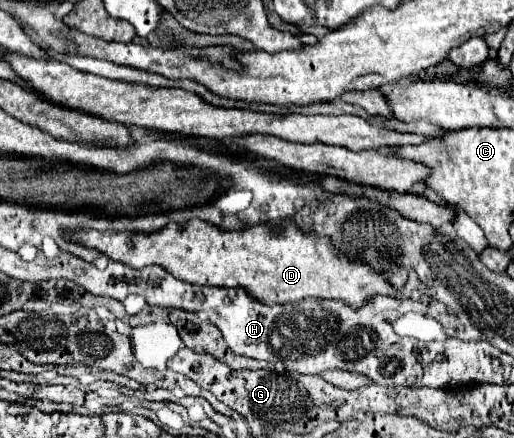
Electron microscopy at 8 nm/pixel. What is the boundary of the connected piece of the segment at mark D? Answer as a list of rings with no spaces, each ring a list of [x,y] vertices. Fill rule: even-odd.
[[[193,219],[187,221],[183,225],[175,225],[169,223],[167,227],[163,227],[157,233],[151,235],[143,235],[143,233],[99,233],[93,229],[87,231],[77,231],[71,233],[69,237],[73,237],[75,241],[87,245],[87,247],[95,247],[99,249],[103,255],[107,255],[113,261],[119,261],[123,265],[129,265],[133,269],[143,269],[147,265],[161,265],[165,267],[171,275],[175,275],[177,279],[185,279],[187,283],[195,283],[195,285],[215,285],[215,287],[245,287],[253,297],[257,297],[259,301],[265,303],[293,303],[305,297],[331,297],[331,299],[339,299],[347,305],[353,307],[361,307],[371,295],[393,295],[395,291],[385,285],[387,281],[365,281],[365,267],[363,263],[349,263],[343,257],[337,257],[333,247],[329,245],[327,239],[315,239],[315,237],[307,237],[303,235],[291,221],[285,223],[283,233],[279,235],[271,235],[267,225],[255,225],[255,227],[247,227],[241,231],[221,231],[219,227]]]

